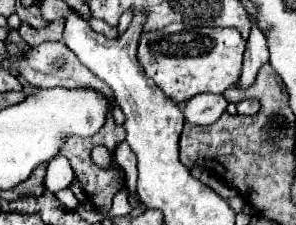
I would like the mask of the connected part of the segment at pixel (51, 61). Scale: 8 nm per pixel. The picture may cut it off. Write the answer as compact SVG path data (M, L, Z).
M56 41L56 43L42 43L34 49L30 49L24 55L20 55L20 61L16 63L18 71L24 75L24 79L38 87L38 89L48 89L48 87L56 87L56 85L62 85L62 87L76 87L76 85L92 85L94 89L100 89L100 93L108 93L110 99L114 101L112 97L112 89L108 89L108 85L104 85L104 81L100 81L94 73L88 73L88 69L84 69L84 65L80 65L78 57L62 43L62 41Z

